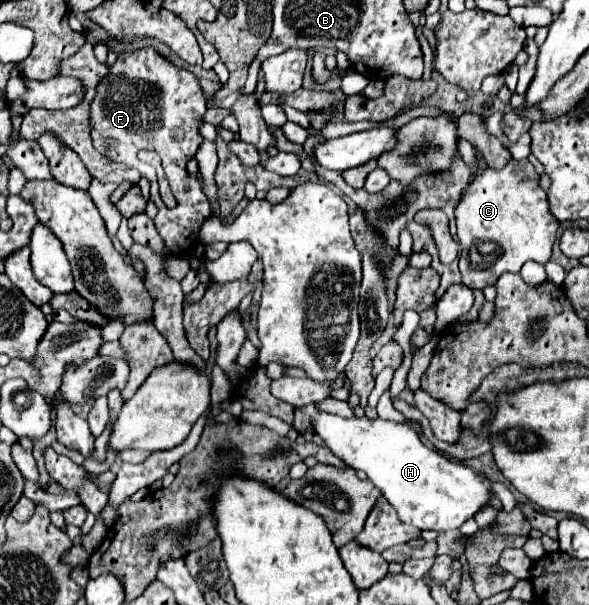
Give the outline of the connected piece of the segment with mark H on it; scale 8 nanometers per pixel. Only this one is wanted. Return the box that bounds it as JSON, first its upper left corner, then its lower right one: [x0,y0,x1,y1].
[313,413,489,531]

